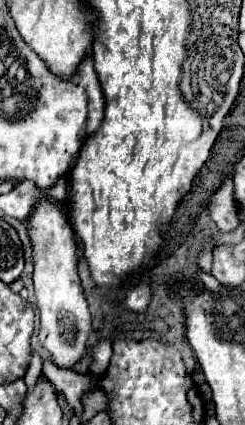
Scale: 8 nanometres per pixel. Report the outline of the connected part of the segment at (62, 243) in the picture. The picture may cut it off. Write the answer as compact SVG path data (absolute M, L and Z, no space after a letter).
M42 196L34 204L34 212L28 218L28 234L34 244L34 290L36 304L40 312L40 344L54 356L54 360L64 368L72 366L86 352L86 340L90 336L90 310L84 298L80 278L78 278L78 258L76 242L72 238L72 228L66 214L58 204L50 204Z

